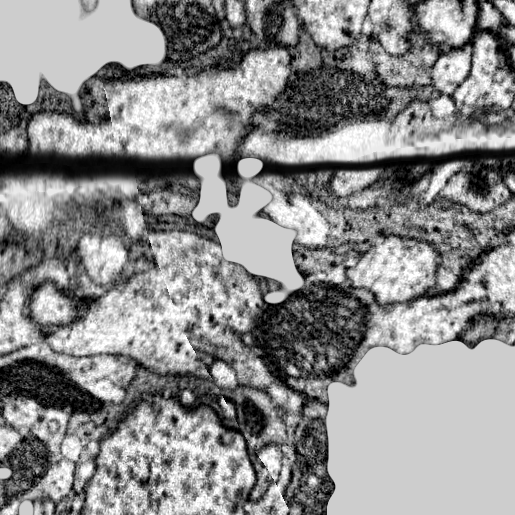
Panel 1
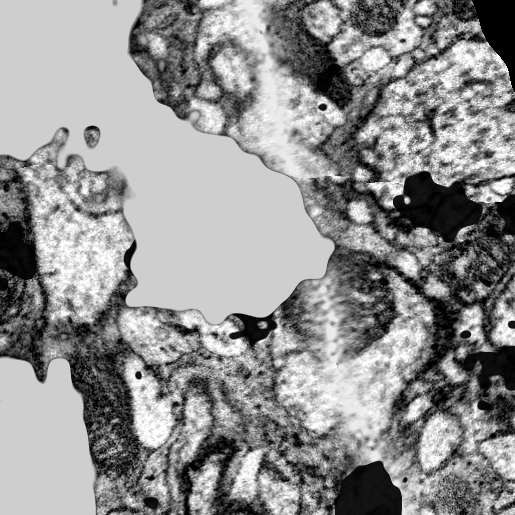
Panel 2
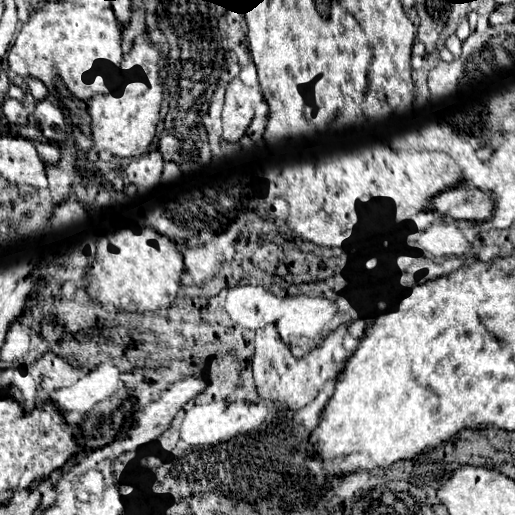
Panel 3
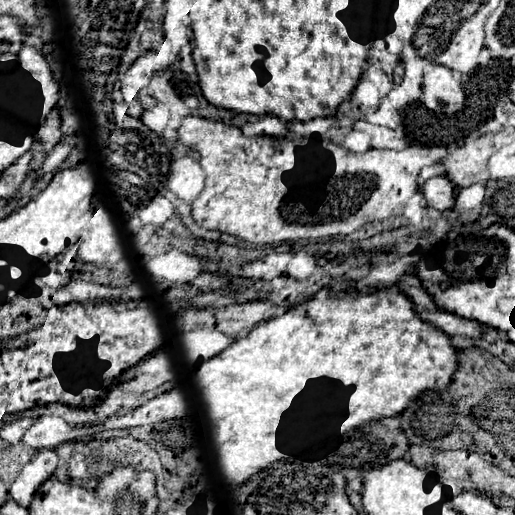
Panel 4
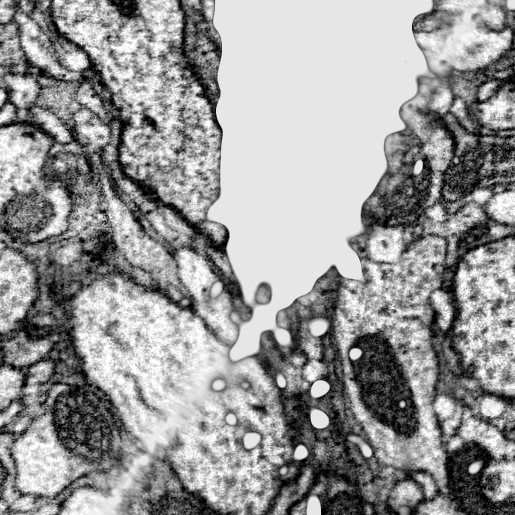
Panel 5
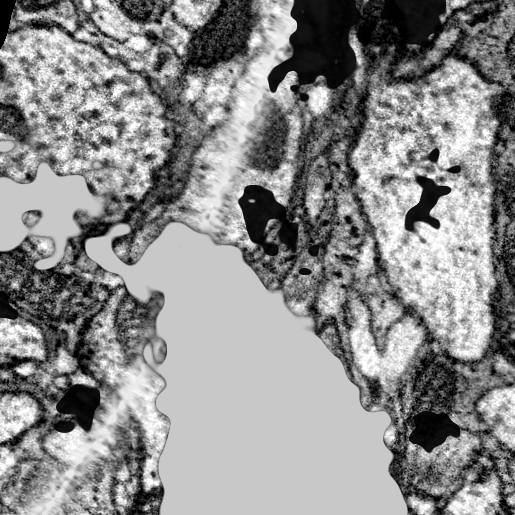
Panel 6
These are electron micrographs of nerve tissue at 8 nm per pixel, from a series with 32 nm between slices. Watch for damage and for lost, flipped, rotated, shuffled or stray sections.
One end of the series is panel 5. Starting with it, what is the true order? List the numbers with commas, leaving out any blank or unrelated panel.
5, 4, 6, 1, 2, 3

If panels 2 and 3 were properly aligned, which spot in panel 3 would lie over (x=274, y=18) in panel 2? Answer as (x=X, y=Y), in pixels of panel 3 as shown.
(x=489, y=116)

